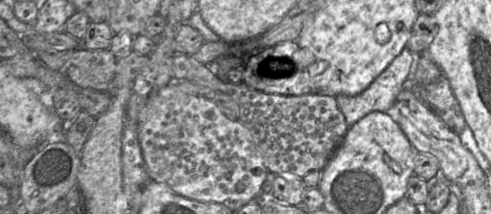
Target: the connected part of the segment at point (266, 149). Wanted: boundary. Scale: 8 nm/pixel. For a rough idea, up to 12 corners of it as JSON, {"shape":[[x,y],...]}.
{"shape":[[175,54],[175,81],[229,95],[268,171],[323,170],[349,126],[336,98],[268,94]]}

